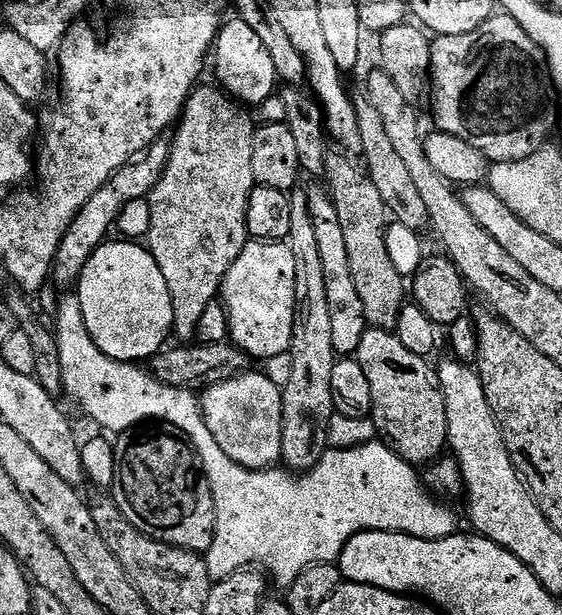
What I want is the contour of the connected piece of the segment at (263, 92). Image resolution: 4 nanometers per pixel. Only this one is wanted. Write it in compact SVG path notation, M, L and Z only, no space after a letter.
M236 18L226 19L222 23L211 49L211 68L217 71L216 83L232 99L245 106L263 103L273 91L276 93L279 88L275 61L272 60L267 46L263 46L262 40L255 34L255 30L251 30L251 26L247 26L247 22Z

